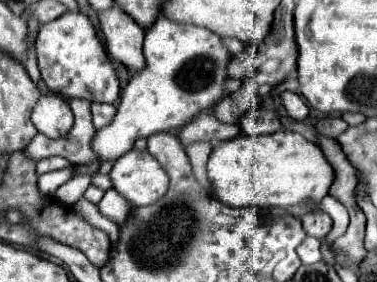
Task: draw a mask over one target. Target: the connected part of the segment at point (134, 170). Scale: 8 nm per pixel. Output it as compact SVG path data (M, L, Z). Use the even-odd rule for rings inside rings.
M131 149L113 163L109 171L113 189L135 207L151 205L167 193L167 173L149 151Z

